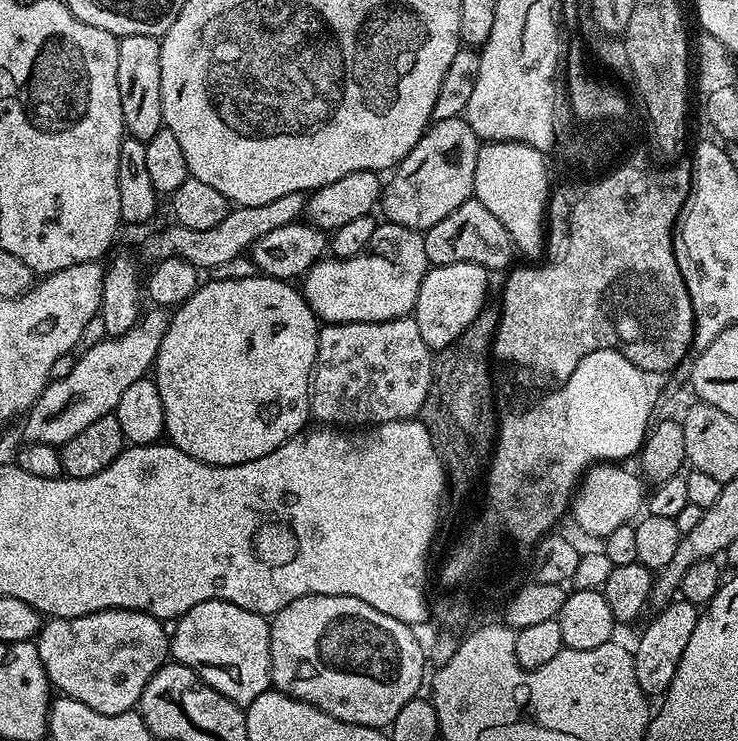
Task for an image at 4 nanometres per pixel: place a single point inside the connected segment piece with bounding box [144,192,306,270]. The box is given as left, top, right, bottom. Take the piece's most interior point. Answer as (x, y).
(242, 227)

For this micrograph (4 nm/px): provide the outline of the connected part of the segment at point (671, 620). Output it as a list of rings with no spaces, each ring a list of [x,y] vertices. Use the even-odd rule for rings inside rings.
[[[676,598],[657,612],[660,613],[645,626],[640,641],[634,647],[634,678],[638,678],[638,686],[649,698],[663,697],[670,682],[674,682],[674,670],[678,670],[678,662],[682,662],[682,650],[686,650],[686,642],[690,642],[694,626],[698,626],[701,609],[688,600]]]

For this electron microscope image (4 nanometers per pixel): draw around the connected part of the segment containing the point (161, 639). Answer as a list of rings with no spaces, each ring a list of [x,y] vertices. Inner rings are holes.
[[[121,608],[78,618],[45,619],[34,643],[49,685],[57,693],[90,706],[90,710],[98,710],[98,714],[133,711],[146,682],[170,656],[170,632],[161,621],[145,612]]]

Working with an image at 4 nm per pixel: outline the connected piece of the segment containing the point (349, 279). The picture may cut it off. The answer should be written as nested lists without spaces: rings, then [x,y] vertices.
[[[380,222],[377,223],[374,238],[370,238],[366,250],[354,254],[354,258],[345,260],[322,259],[309,270],[302,280],[304,300],[312,307],[312,313],[324,324],[403,320],[415,309],[418,302],[418,290],[422,286],[422,278],[428,273],[429,267],[424,238],[417,229]]]

